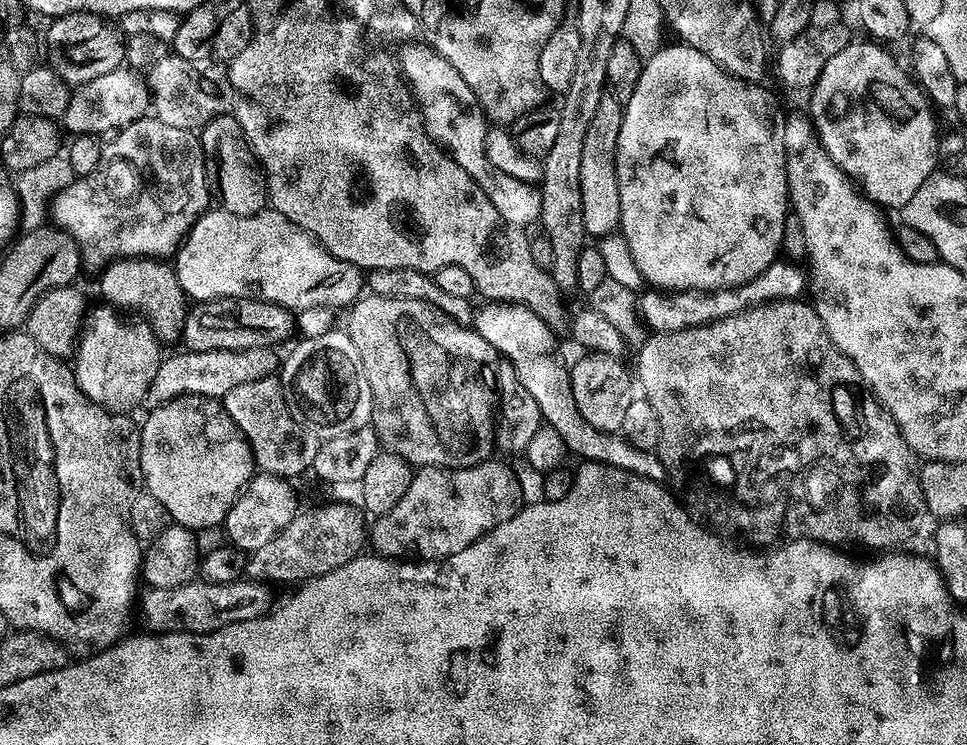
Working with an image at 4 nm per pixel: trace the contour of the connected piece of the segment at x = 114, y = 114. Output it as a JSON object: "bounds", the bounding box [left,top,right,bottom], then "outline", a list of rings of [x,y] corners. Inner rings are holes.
{"bounds":[62,66,150,136],"outline":[[[121,66],[110,70],[110,74],[102,74],[98,78],[90,78],[90,82],[75,85],[62,124],[67,131],[69,128],[69,133],[81,136],[96,136],[100,132],[112,134],[127,124],[145,119],[149,112],[150,89],[147,79],[135,67]]]}

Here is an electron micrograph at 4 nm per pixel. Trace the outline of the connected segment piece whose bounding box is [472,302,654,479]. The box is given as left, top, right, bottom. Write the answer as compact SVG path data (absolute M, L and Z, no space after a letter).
M488 302L482 306L484 307L477 312L472 321L472 327L480 337L489 342L497 355L511 361L519 382L529 391L534 402L538 403L543 423L557 431L565 449L571 455L574 453L588 459L585 461L601 464L603 467L622 469L624 472L633 472L635 476L651 479L654 474L652 452L630 446L619 433L598 431L578 414L577 404L573 398L571 373L566 364L565 366L560 364L553 327L521 304Z

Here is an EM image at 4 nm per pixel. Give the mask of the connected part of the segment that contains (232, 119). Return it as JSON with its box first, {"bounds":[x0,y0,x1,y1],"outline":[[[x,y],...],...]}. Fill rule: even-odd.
{"bounds":[198,114,269,216],"outline":[[[225,114],[215,116],[209,124],[205,124],[198,132],[200,144],[204,147],[204,162],[208,165],[209,173],[214,174],[214,188],[220,191],[223,211],[235,216],[253,216],[265,211],[269,203],[268,181],[252,154],[240,123],[235,115]]]}

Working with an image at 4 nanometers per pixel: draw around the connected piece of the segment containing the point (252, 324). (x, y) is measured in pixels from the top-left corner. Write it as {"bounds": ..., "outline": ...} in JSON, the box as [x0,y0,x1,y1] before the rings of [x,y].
{"bounds":[182,296,294,351],"outline":[[[223,296],[221,300],[205,300],[189,307],[184,319],[182,344],[187,351],[250,350],[272,348],[294,332],[294,316],[289,309],[265,300],[239,300]]]}

